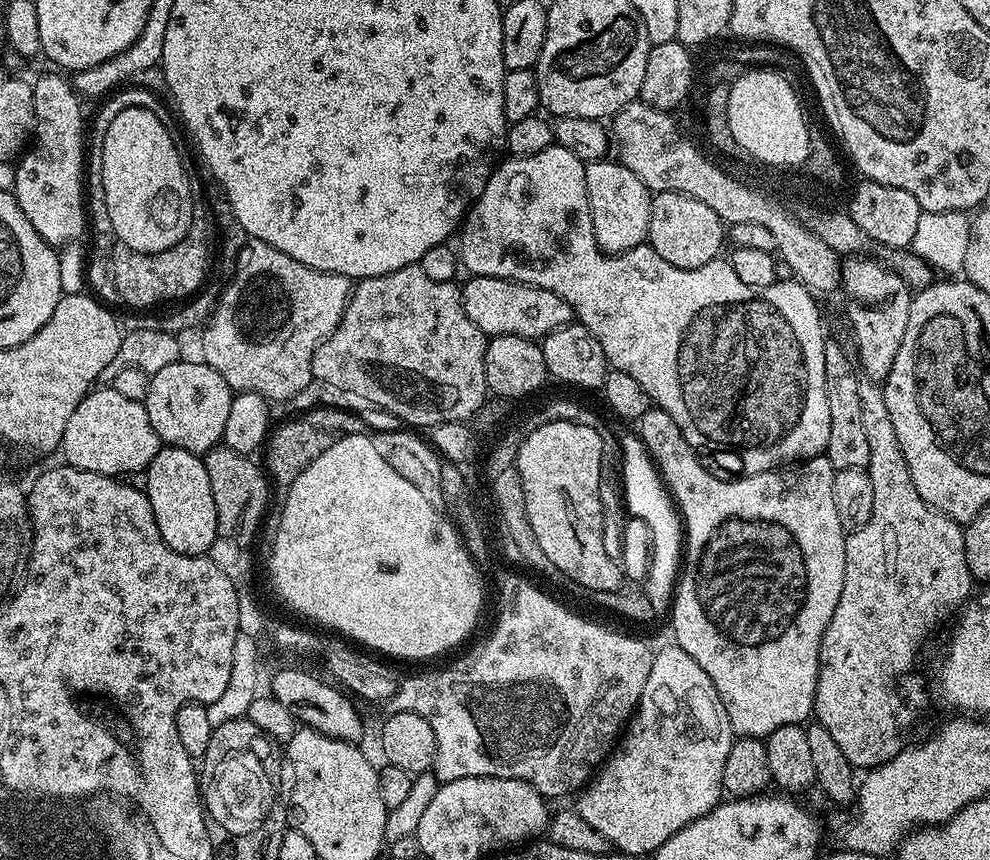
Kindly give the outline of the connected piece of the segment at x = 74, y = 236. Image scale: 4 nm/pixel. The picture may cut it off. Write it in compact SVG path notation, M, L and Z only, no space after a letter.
M51 71L45 76L38 77L32 84L36 119L34 143L19 157L15 165L14 195L22 214L30 218L30 224L34 226L34 230L38 230L38 234L46 243L67 246L79 241L79 236L83 232L85 235L86 232L86 208L82 203L82 197L86 192L86 120L84 124L84 112L80 109L82 100L76 89L67 79L63 80L60 77L63 75L59 71Z

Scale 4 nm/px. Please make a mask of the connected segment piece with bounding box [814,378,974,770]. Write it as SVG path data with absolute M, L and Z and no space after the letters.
M861 379L858 386L858 399L862 402L862 423L866 434L866 443L870 449L870 462L866 471L870 474L870 482L874 486L874 510L870 513L870 522L866 522L866 526L853 528L844 537L846 546L844 585L842 594L838 598L838 606L834 606L834 618L830 618L830 626L826 626L826 634L822 638L814 716L822 726L826 726L826 730L830 730L834 742L838 742L838 747L842 749L842 754L846 754L853 769L869 770L876 768L879 764L890 762L900 751L909 747L917 739L917 737L915 738L916 731L919 730L920 723L923 722L924 715L928 712L928 692L924 689L923 678L916 673L916 655L919 654L924 639L935 630L936 624L942 623L948 615L951 617L957 609L969 603L970 597L973 595L974 581L970 566L966 566L964 528L950 517L944 516L930 507L920 497L918 490L914 490L914 482L910 478L910 470L906 466L906 458L902 454L902 446L898 446L898 434L894 434L894 421L891 420L890 409L886 406L883 387L875 380Z

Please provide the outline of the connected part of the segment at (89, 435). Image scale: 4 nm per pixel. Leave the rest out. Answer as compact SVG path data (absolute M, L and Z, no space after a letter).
M111 386L100 387L93 387L82 402L74 406L59 451L64 452L68 459L65 461L78 470L114 477L124 474L120 472L143 473L148 463L160 453L161 438L154 426L150 426L150 418L141 401L126 398Z

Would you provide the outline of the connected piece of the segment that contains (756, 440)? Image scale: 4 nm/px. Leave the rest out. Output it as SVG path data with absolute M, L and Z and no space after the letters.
M553 146L546 150L538 150L538 154L512 156L508 158L508 161L506 160L507 159L497 163L496 167L493 168L492 177L486 182L486 186L482 190L480 197L478 197L478 199L472 203L471 208L468 209L468 215L464 217L462 227L459 229L458 241L460 240L460 244L458 243L458 255L465 273L473 276L489 276L490 278L515 280L517 284L532 284L535 288L545 288L554 294L558 294L558 298L562 298L562 302L566 302L571 306L575 319L579 321L579 323L584 324L586 330L590 330L590 334L594 334L594 338L598 338L598 342L602 346L602 354L606 354L609 365L611 365L615 371L621 372L622 374L630 374L630 378L634 378L638 381L638 386L642 386L642 390L646 390L649 401L666 414L670 414L670 418L674 418L678 430L682 430L686 442L690 442L690 446L695 448L701 457L707 458L707 456L709 456L709 458L717 464L715 467L719 469L721 473L731 474L733 477L739 478L742 476L753 476L759 472L771 472L779 469L781 466L788 466L793 462L803 462L808 460L811 456L819 456L827 449L828 443L830 442L830 406L826 402L826 358L824 357L826 341L824 341L824 324L820 321L820 308L816 305L817 297L809 292L799 280L795 278L787 278L788 280L780 278L777 279L775 284L771 284L759 290L748 288L746 282L742 282L742 278L738 278L738 274L734 274L731 263L729 263L727 259L717 258L706 262L706 266L698 266L697 268L679 268L678 266L670 266L670 262L666 262L666 258L662 258L662 254L658 254L652 249L652 245L647 242L638 245L636 248L626 250L625 252L617 252L615 254L603 252L603 250L596 245L596 239L594 238L594 222L590 218L588 191L586 190L586 174L584 173L585 163L583 161L575 157L570 150L559 146Z

